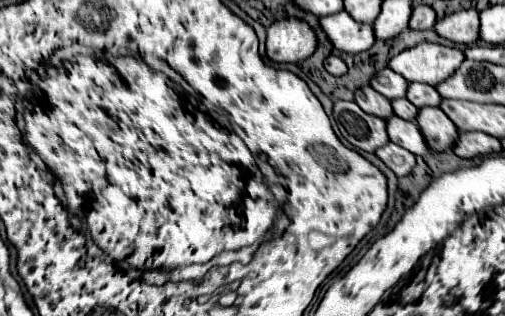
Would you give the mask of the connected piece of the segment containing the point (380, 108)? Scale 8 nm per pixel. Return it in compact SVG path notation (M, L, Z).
M363 86L355 92L355 104L371 114L371 116L379 116L383 120L387 120L389 116L393 116L393 108L391 108L391 102L385 100L385 96L381 96L379 92L375 92L373 88L369 86Z

